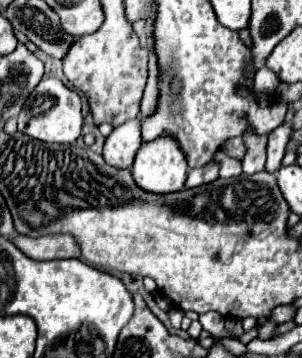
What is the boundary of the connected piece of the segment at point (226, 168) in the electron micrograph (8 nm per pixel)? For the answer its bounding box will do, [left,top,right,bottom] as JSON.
[213,150,241,178]

